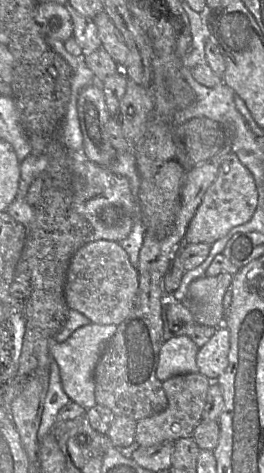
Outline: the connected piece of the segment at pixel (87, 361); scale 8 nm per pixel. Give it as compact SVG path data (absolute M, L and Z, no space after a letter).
M88 324L75 330L64 342L54 342L50 348L57 363L63 390L74 402L85 409L97 404L95 399L94 371L107 342L114 336L117 326Z

